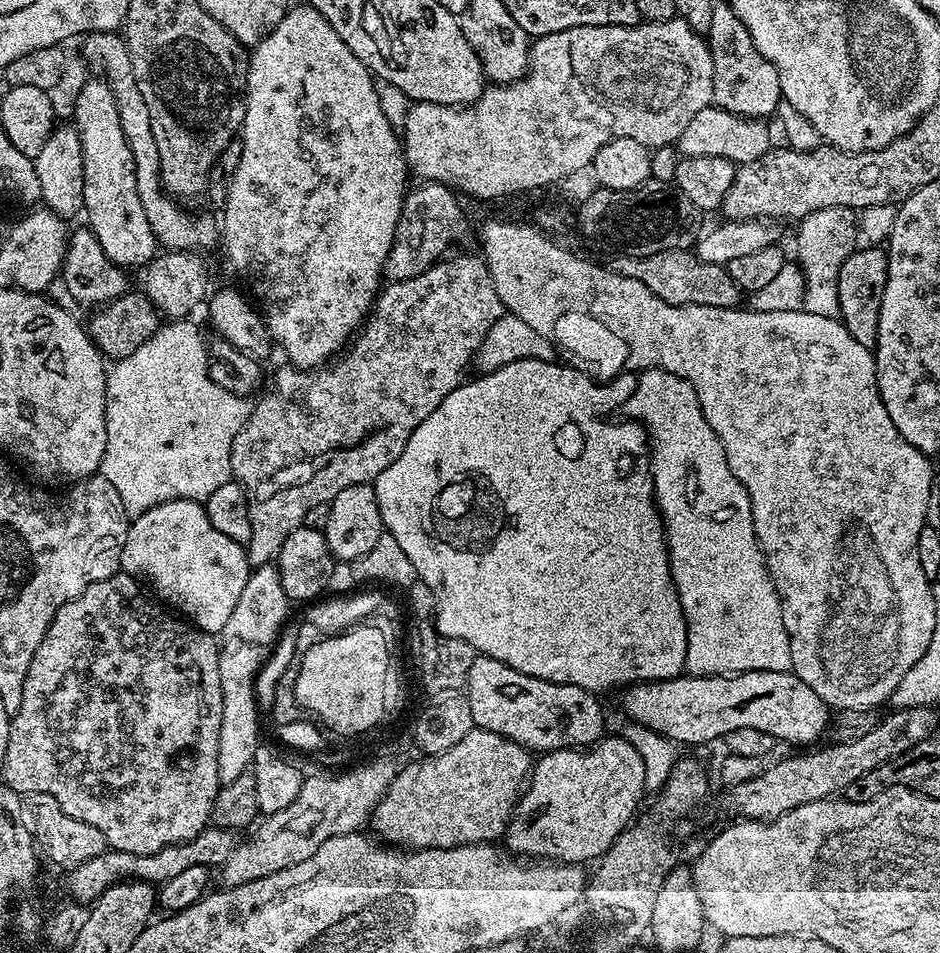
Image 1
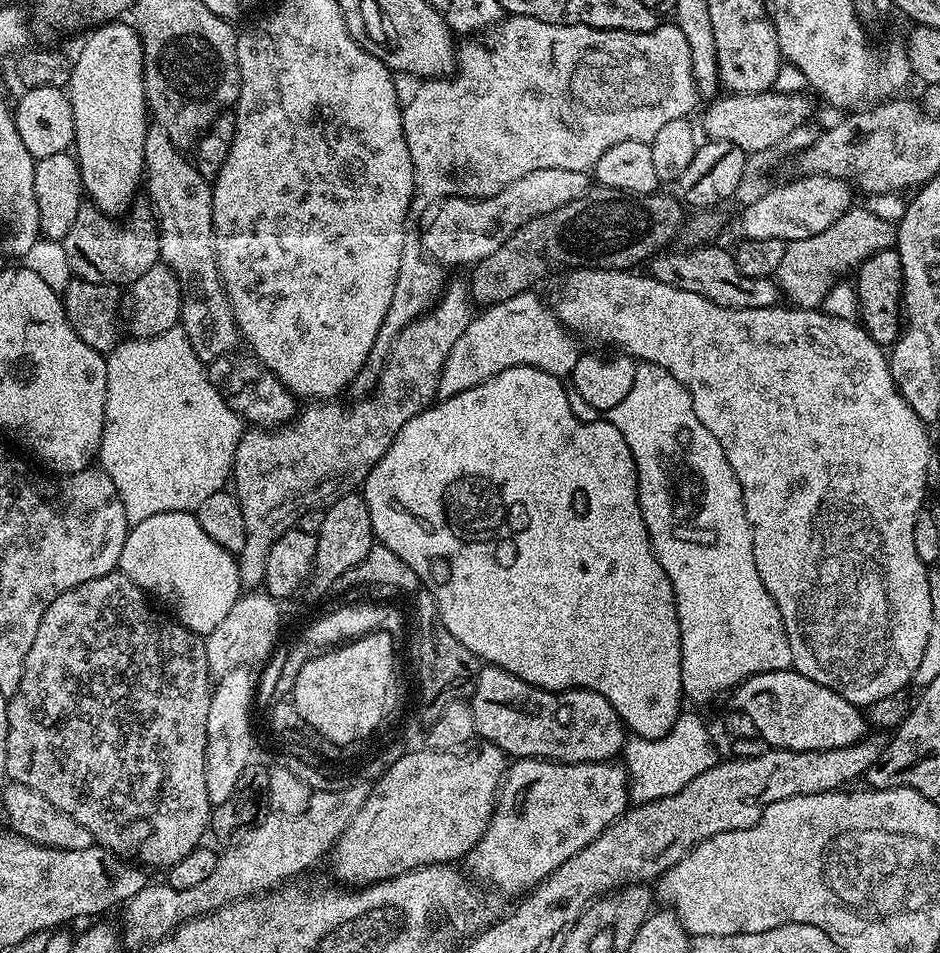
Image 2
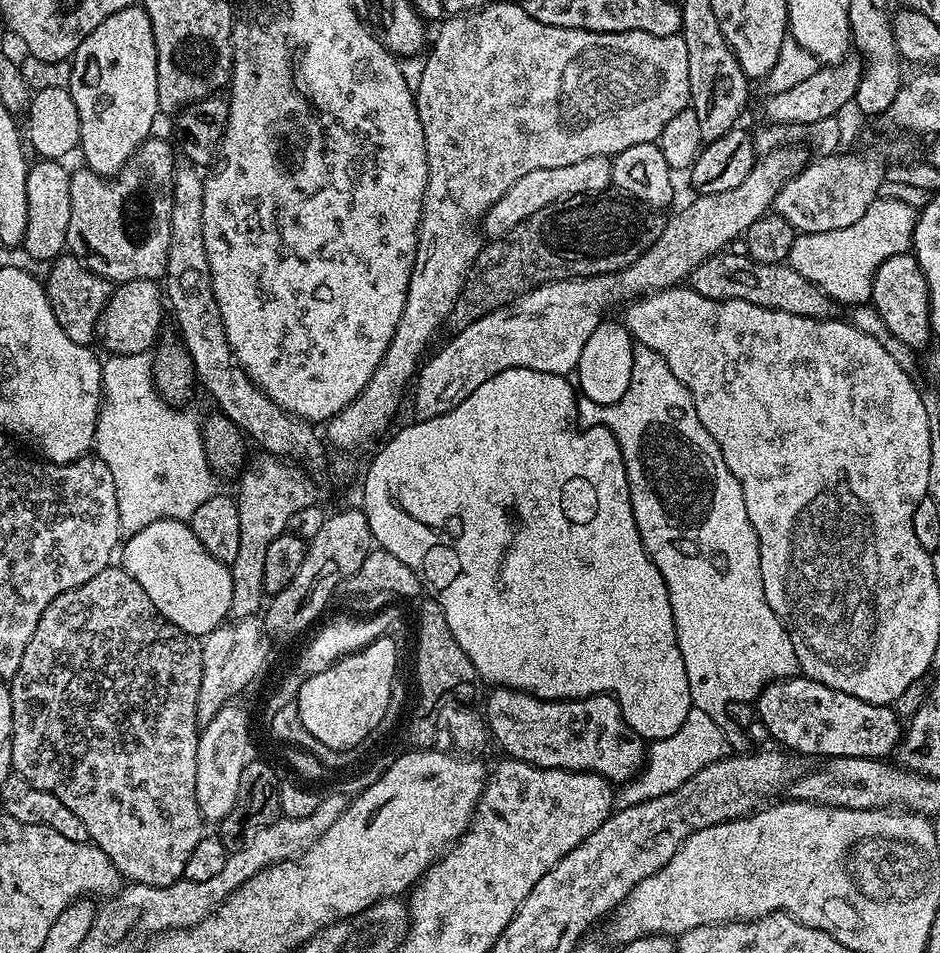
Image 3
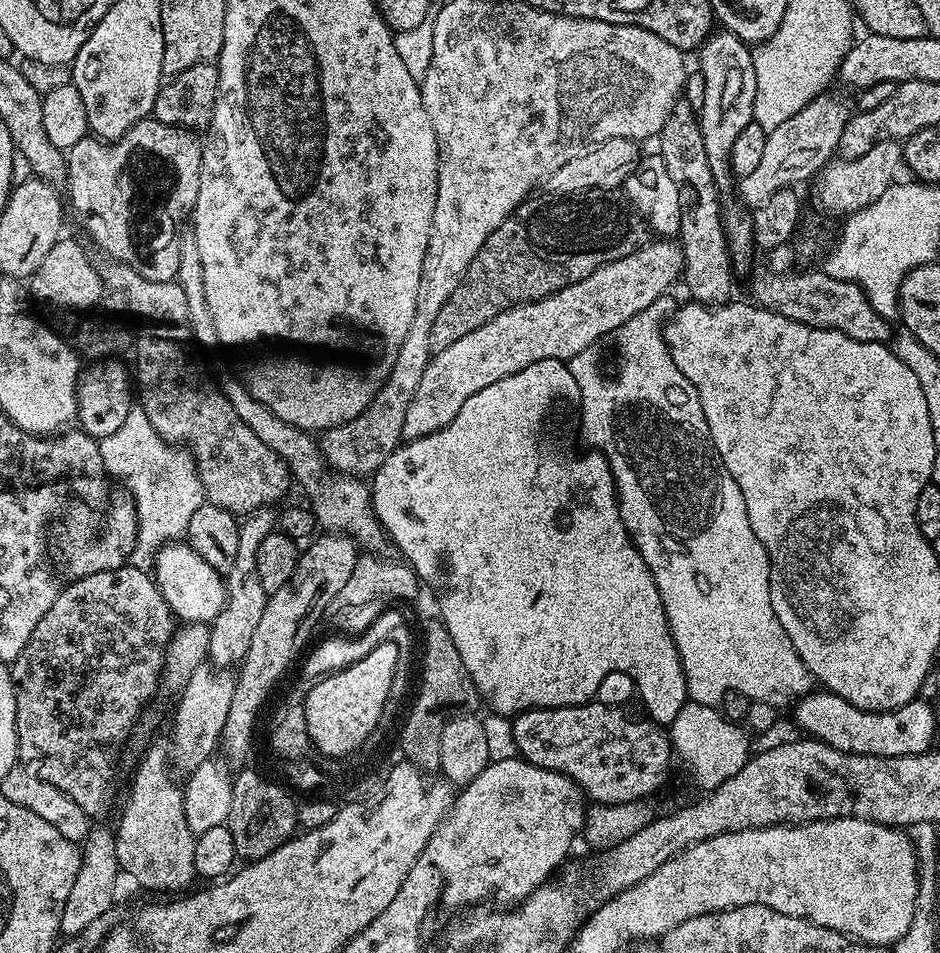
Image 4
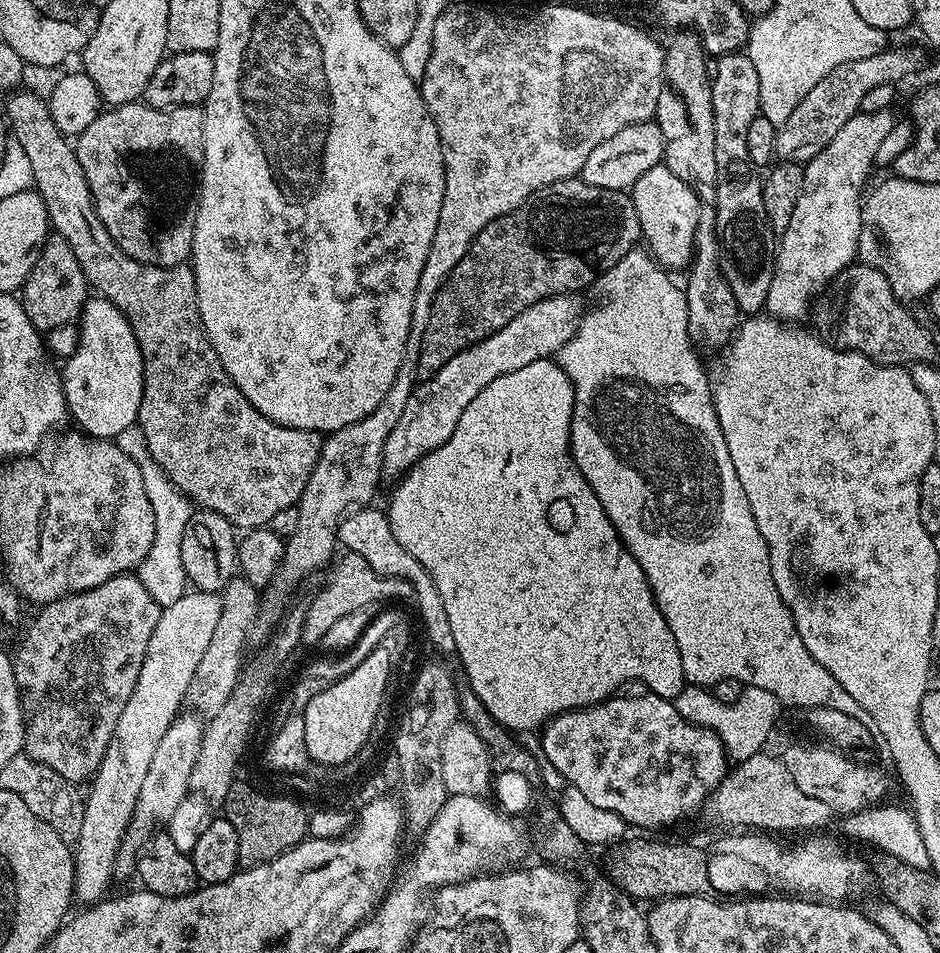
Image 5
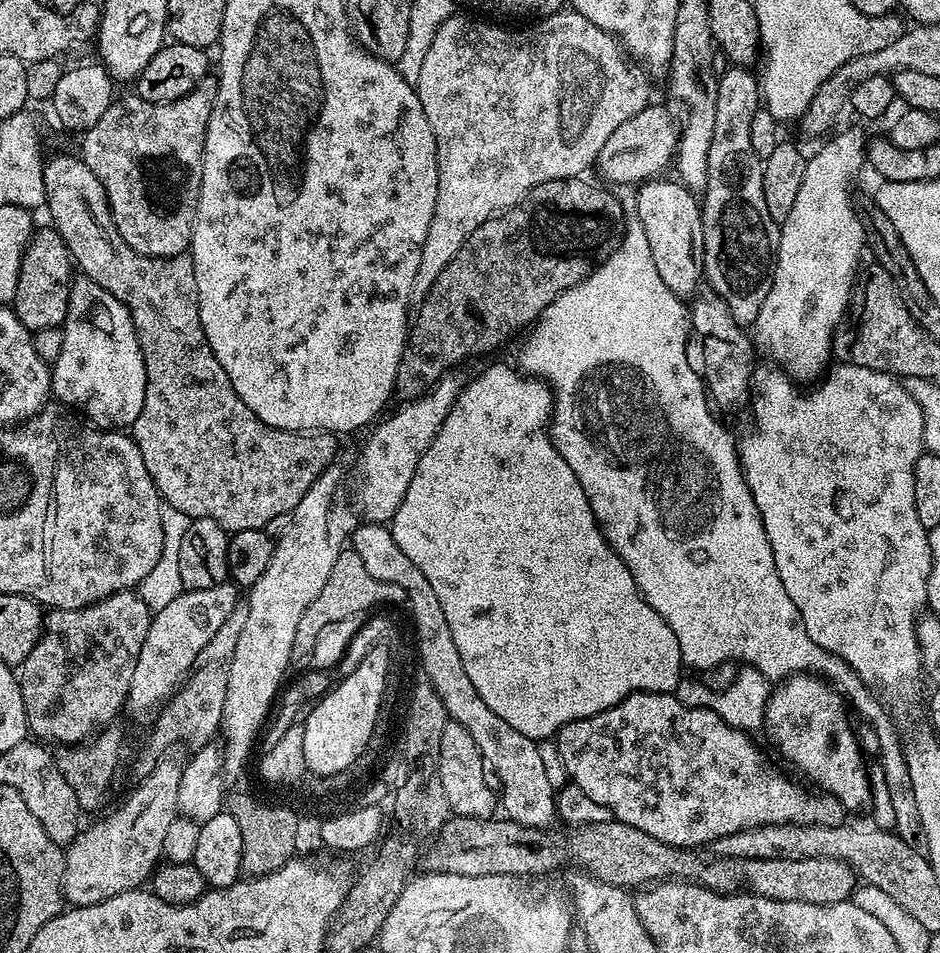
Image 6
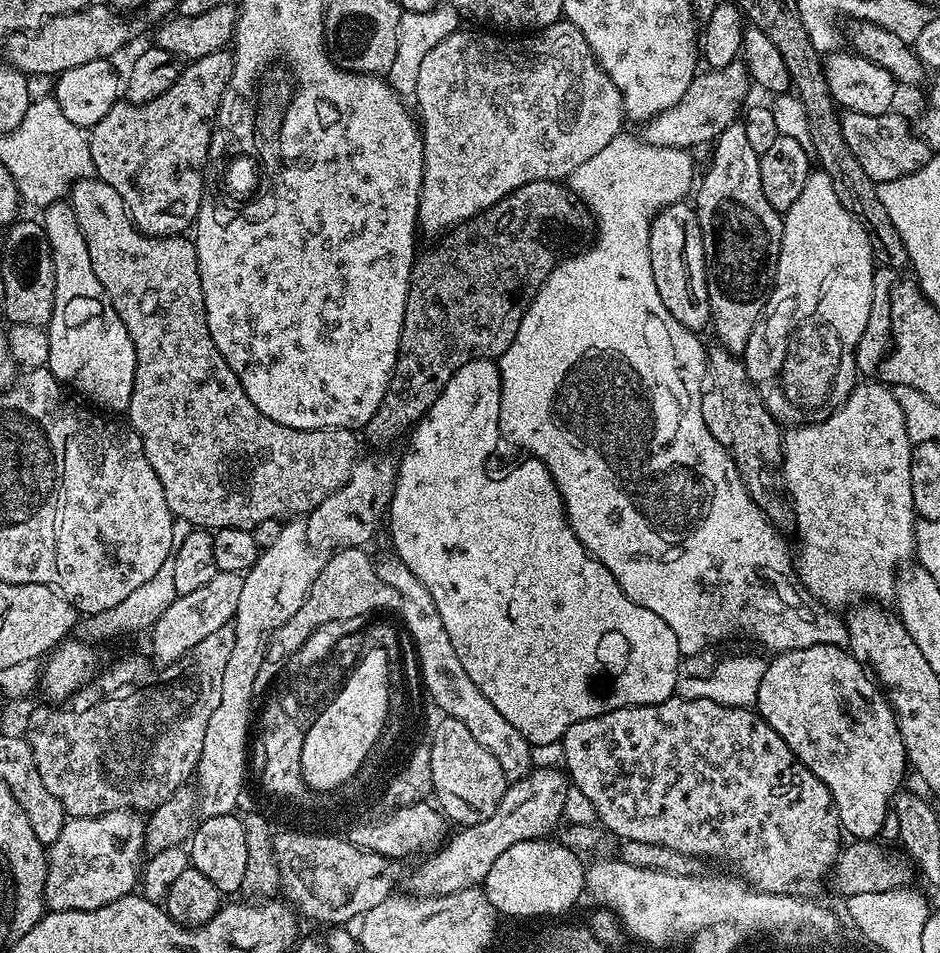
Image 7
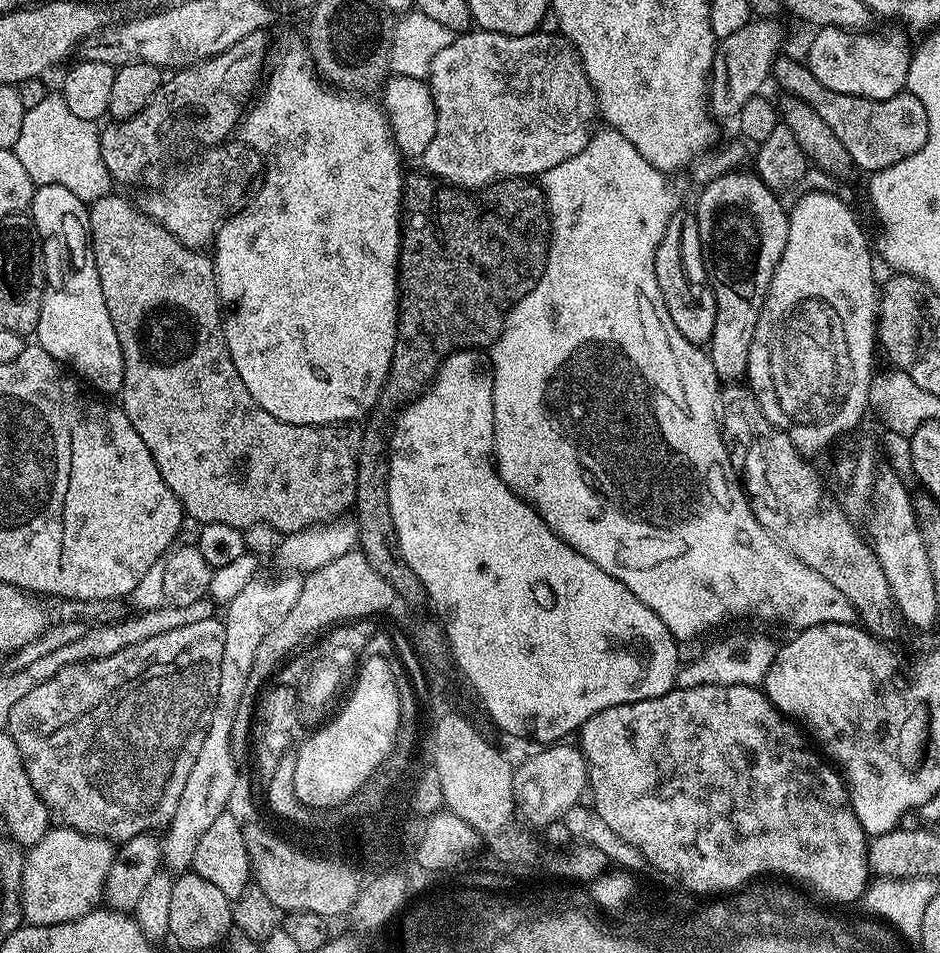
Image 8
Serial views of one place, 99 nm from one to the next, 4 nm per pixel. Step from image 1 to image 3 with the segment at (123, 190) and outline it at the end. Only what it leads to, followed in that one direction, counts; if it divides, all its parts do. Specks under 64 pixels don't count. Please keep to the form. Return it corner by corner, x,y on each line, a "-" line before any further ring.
133,6
126,10
118,10
118,14
110,14
98,30
94,30
78,46
78,50
70,57
72,69
70,70
70,82
68,83
68,93
70,98
74,98
74,106
78,109
78,126
80,127
79,155
84,155
83,163
100,176
115,176
121,172
128,164
128,160
142,146
144,141
153,135
152,127
156,124
156,116
160,112
160,99
158,98
158,62
156,61
156,47
154,46
154,30
150,26
150,18
146,14
143,6

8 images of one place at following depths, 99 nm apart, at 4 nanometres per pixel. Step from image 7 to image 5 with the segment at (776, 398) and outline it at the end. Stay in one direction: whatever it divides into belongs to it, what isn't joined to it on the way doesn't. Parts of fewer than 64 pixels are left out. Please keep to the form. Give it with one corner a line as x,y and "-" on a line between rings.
891,111
862,112
850,118
834,138
830,138
830,146
826,146
813,160
803,165
804,181
802,194
798,194
798,202
794,205
794,215
790,218
790,226
779,233
776,250
776,265
770,282
768,297
764,303
767,315
774,320
800,322
808,312
812,299
836,279
836,275
849,268
857,259
856,247
860,244
860,224
862,225
862,197
865,195
864,179
871,174
876,164
878,146
882,146
886,134
890,134
894,117

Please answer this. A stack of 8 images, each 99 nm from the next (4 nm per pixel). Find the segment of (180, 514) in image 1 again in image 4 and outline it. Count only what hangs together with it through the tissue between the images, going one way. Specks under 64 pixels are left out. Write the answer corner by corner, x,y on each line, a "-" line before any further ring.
169,542
154,557
154,579
162,598
170,606
177,621
190,624
208,624
224,605
225,577
209,566
206,558
192,549
187,542

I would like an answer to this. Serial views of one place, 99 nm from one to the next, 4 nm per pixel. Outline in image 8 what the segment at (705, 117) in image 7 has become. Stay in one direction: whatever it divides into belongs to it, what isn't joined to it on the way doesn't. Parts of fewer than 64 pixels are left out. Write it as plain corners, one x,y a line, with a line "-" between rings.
756,18
742,30
730,34
730,38
719,41
716,56
712,59
710,73
710,112
713,117
739,117
742,106
750,102
750,98
761,95
764,83
769,83
772,63
782,52
780,43
784,40
784,32
772,18

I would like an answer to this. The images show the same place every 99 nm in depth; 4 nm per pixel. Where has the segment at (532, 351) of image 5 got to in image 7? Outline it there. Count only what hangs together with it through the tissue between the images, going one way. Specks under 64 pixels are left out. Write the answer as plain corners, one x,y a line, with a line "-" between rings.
372,454
369,460
364,459
353,468
350,478
342,485
337,492
330,494
322,503
307,513
306,527
308,529
308,542
317,550
336,550
349,546
367,545
367,540
376,532
376,527
381,527
388,510
388,501
392,499
392,489
396,487
396,469
398,467
395,459
391,460
384,454

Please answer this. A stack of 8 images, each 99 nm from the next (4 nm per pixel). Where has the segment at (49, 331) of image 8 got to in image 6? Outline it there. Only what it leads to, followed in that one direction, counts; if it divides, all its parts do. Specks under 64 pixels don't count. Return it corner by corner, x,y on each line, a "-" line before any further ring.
80,274
73,279
68,313
62,327
64,330
62,354
58,354
50,370
53,397
60,399
64,404
69,404
69,406
64,405
69,409
77,408
72,410
79,413
81,417
87,418
95,427
105,430
131,429
138,414
142,414
142,402
146,398
146,366
134,330
134,322
126,306
118,302
114,294
102,290
98,282

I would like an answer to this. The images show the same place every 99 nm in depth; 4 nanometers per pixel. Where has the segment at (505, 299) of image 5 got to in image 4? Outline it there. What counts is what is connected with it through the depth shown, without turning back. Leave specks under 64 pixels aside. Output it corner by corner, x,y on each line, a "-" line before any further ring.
595,188
589,192
553,196
551,194
533,194
523,200
510,215
486,238
482,250
470,262
462,282
458,282
458,290
450,294
446,306
438,310
438,318
434,318
434,326
430,329
430,346
433,353
446,350
446,346
458,342
470,330
478,330
478,326
486,326
490,318
498,318
506,310
516,308
520,304
529,304
549,296
551,292
562,290
571,284
582,282
582,278
590,278
594,270
606,266
610,262
618,262
618,258
626,258
626,254
635,252
645,243
646,221
643,215
632,205
623,191
602,190

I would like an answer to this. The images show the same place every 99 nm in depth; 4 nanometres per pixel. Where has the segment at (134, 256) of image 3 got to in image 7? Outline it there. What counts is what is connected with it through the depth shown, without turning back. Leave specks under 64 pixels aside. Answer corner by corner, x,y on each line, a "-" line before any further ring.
231,51
211,52
185,63
180,77
168,90
158,94
158,98
145,104
113,104
111,110
87,133
91,171
99,179
105,180
118,194
118,198
122,198
128,217
140,232
148,236
178,236
193,227
206,196
206,181
199,173
200,161
205,160
205,149
208,148
208,139
212,137
216,111
220,109
220,99
231,77

